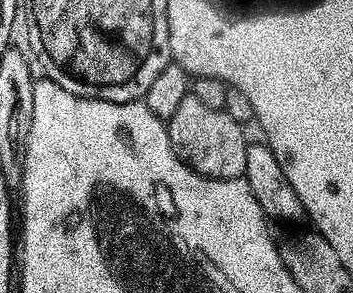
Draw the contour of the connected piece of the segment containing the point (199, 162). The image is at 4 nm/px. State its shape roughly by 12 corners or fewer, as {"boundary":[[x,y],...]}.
{"boundary":[[182,100],[167,119],[184,165],[244,177],[250,139],[228,110]]}

